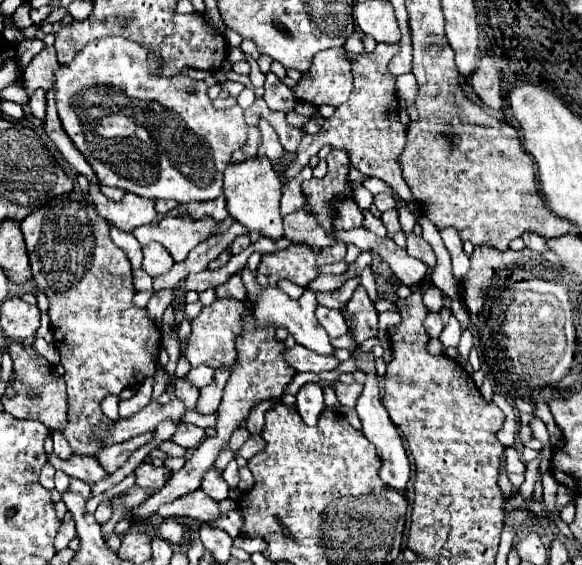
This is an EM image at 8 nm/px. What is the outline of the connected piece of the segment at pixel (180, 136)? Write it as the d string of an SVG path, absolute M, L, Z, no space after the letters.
M105 36L105 38L97 38L93 42L89 42L81 52L77 52L77 56L71 60L71 64L63 64L59 66L59 70L55 72L55 88L61 84L61 92L59 92L59 100L57 100L57 110L61 116L61 124L67 132L67 136L73 140L75 148L85 156L85 160L89 162L89 166L93 168L97 180L103 186L113 186L113 188L121 188L125 192L133 192L137 196L143 198L173 198L179 204L187 204L187 202L205 202L205 200L215 200L221 192L223 192L223 172L227 168L227 164L231 162L231 154L235 150L239 150L245 142L247 142L247 124L243 120L243 110L239 106L233 106L229 110L217 110L211 102L211 98L207 96L205 90L205 82L199 80L191 80L187 74L177 74L177 76L161 76L161 58L155 56L153 52L147 52L143 46L139 46L133 40L125 40L121 36L113 38L113 36Z

